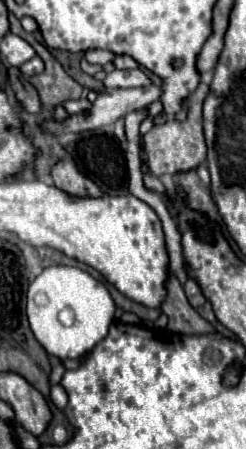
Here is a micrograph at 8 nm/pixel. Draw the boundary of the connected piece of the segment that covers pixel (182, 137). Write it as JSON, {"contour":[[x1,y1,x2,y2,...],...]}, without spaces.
{"contour":[[200,84,196,88,196,92,188,98,188,118,184,122,168,120,160,126,154,126,150,132,146,132,142,136,144,150,148,152,150,170,154,172,154,176,176,174,176,172,196,168,206,158,206,144,204,144,204,136,202,136,202,102,204,102,206,94,208,94,208,86]]}

